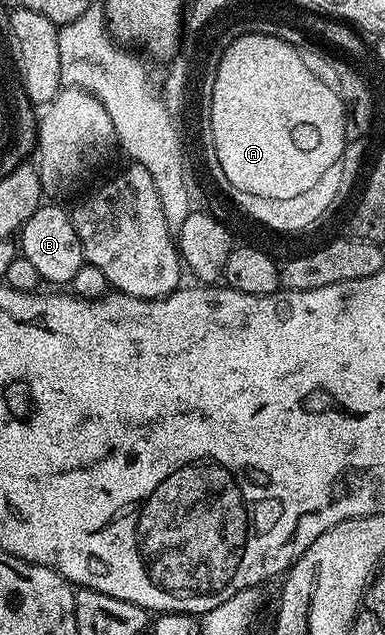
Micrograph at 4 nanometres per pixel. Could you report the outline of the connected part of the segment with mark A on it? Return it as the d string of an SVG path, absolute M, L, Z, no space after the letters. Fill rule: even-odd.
M245 35L231 42L219 61L213 91L207 99L207 129L214 134L215 153L234 192L279 198L283 194L311 189L313 179L322 176L334 163L341 162L347 144L341 97L305 64L300 53L296 46L279 37Z

